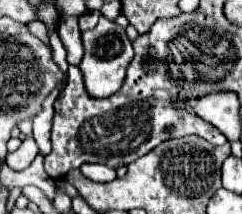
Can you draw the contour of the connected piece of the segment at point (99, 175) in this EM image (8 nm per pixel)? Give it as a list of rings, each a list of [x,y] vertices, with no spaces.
[[[82,164],[82,174],[94,182],[112,182],[116,178],[116,170],[104,166],[104,164]]]

